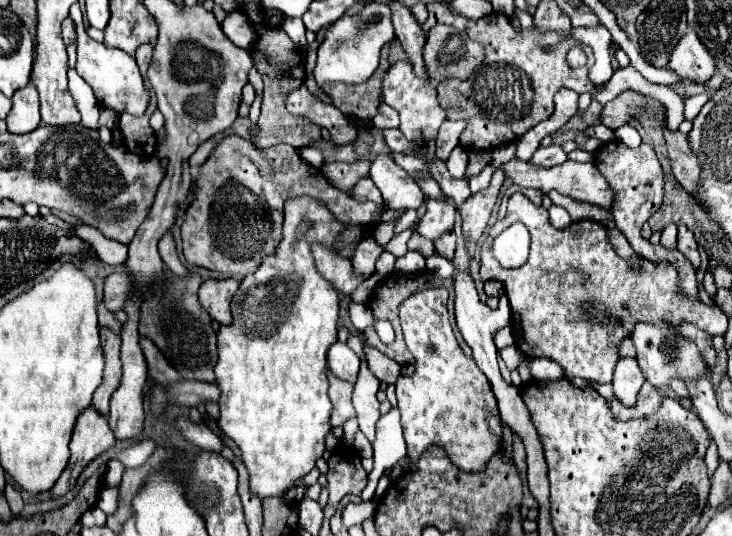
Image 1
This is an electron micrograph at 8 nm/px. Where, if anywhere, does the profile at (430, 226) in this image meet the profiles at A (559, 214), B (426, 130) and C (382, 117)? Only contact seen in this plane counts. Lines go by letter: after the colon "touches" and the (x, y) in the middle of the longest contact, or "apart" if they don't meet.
A: apart
B: apart
C: apart

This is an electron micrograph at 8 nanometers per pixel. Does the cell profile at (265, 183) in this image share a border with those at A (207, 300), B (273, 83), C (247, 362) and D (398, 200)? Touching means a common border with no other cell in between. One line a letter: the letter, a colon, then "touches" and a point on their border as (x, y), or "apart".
A: touches (233, 277)
B: touches (272, 146)
C: touches (314, 197)
D: touches (390, 207)

